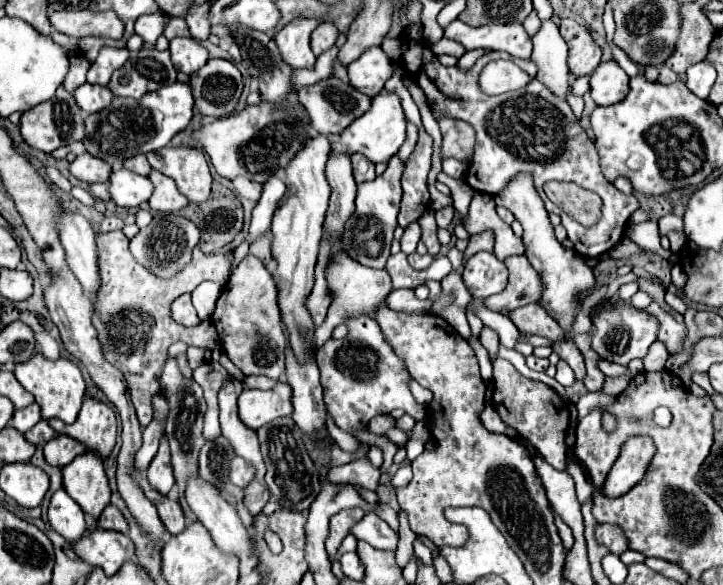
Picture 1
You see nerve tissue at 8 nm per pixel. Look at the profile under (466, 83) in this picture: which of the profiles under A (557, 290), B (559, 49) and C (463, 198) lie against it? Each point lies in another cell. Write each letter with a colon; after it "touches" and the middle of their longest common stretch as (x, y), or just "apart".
A: touches (515, 177)
B: touches (544, 82)
C: touches (469, 185)

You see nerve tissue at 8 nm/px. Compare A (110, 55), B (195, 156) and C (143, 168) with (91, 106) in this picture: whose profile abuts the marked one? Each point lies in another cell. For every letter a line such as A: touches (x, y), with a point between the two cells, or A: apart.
A: touches (96, 83)
B: apart
C: apart

